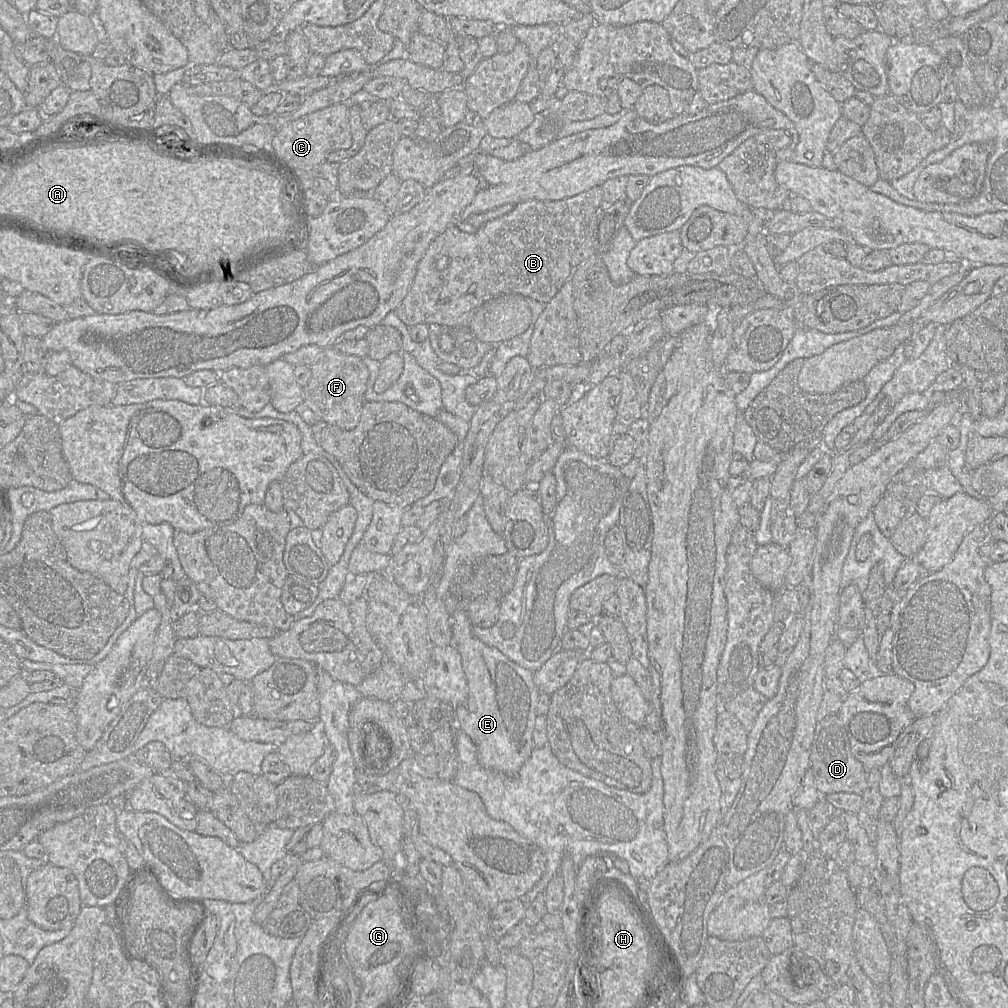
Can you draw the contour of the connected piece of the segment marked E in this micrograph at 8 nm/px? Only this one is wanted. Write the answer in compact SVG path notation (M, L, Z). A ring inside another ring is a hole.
M465 609L452 613L451 630L468 685L466 700L455 709L455 727L471 738L477 748L478 761L484 768L514 775L535 748L533 730L540 693L534 684L534 672L476 638Z

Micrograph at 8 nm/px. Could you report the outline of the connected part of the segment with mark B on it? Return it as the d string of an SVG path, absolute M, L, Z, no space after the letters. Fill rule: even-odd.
M595 186L561 200L529 200L518 203L509 213L486 222L474 233L462 232L456 224L450 225L431 242L419 261L413 283L394 310L395 314L408 327L425 323L468 328L474 312L500 295L519 294L548 303L572 277L575 269L571 265L572 256L587 234L592 214L603 205L602 187ZM438 255L445 255L450 259L449 265L443 270L435 267Z

